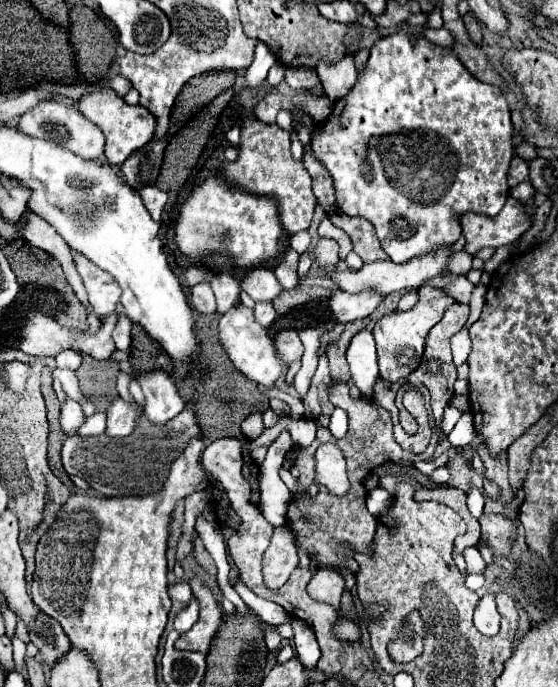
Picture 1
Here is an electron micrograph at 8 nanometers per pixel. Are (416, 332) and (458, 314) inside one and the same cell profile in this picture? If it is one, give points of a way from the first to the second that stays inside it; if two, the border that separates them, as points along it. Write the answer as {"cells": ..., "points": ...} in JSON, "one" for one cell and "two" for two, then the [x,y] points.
{"cells":"two","points":[[413,372],[420,366],[420,361],[424,356],[425,340],[428,333],[434,328],[436,323],[440,322],[445,310],[455,302]]}

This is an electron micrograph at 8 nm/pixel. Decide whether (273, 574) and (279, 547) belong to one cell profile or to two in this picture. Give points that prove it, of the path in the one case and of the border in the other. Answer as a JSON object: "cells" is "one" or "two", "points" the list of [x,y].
{"cells":"one","points":[[276,561]]}

